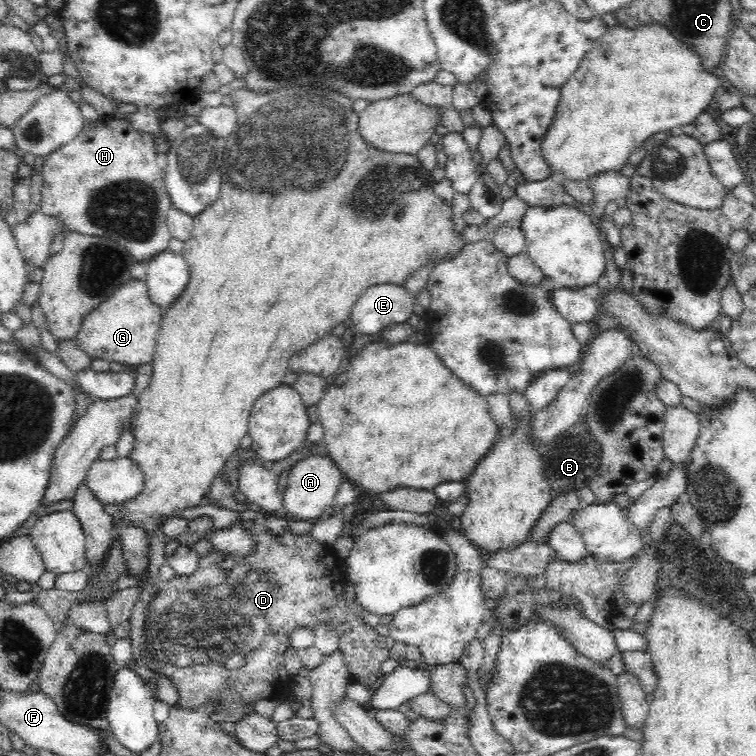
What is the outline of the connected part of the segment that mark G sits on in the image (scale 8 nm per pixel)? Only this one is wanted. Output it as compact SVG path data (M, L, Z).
M132 278L108 300L93 308L81 323L75 339L92 360L102 358L136 368L153 359L163 314L161 308L149 298L145 280Z

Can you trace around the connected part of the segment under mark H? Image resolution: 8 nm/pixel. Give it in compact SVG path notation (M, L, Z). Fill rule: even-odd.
M122 115L85 121L74 140L45 157L41 175L40 211L46 216L59 218L65 230L114 239L130 252L136 262L147 263L158 253L168 250L171 234L166 218L172 203L164 186L163 164L157 158L154 135L136 131Z

